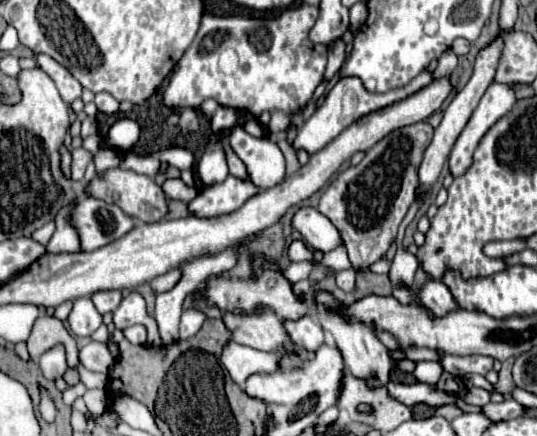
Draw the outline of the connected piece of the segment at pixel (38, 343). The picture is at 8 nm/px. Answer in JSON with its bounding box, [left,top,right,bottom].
[26,316,78,368]

